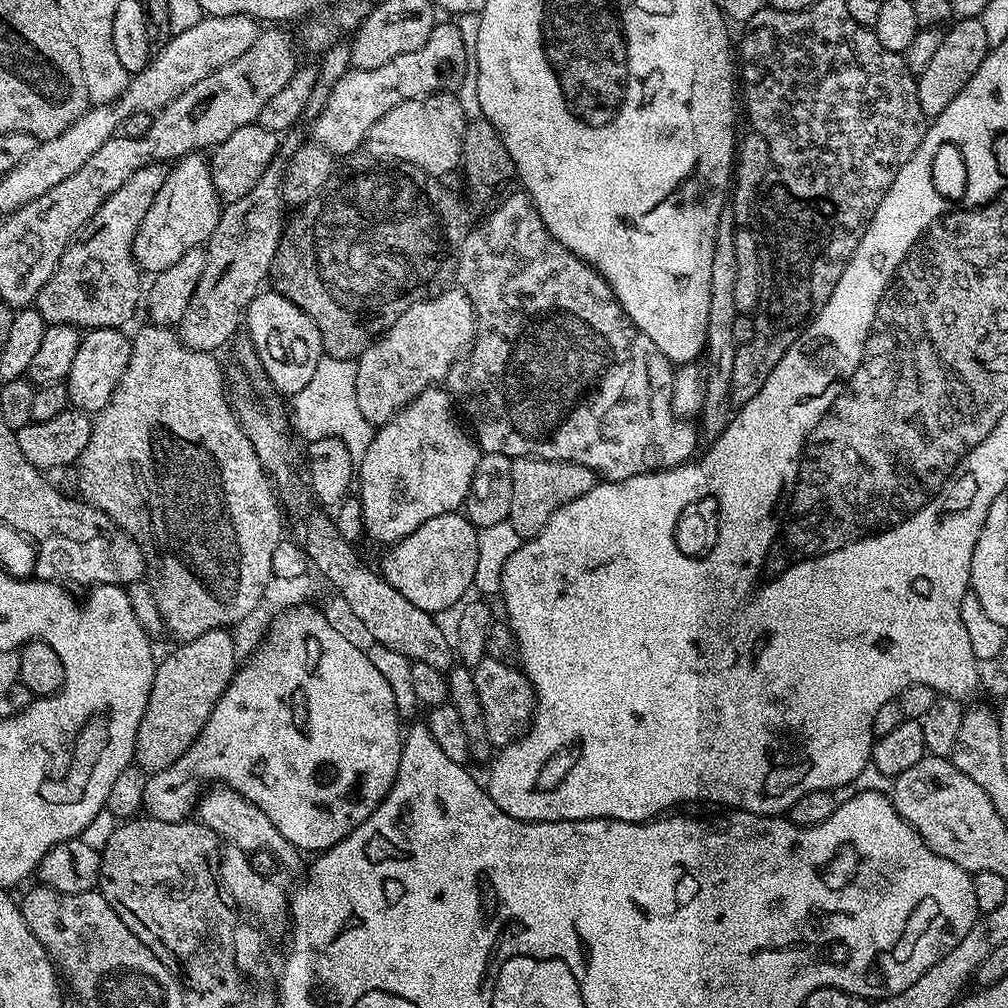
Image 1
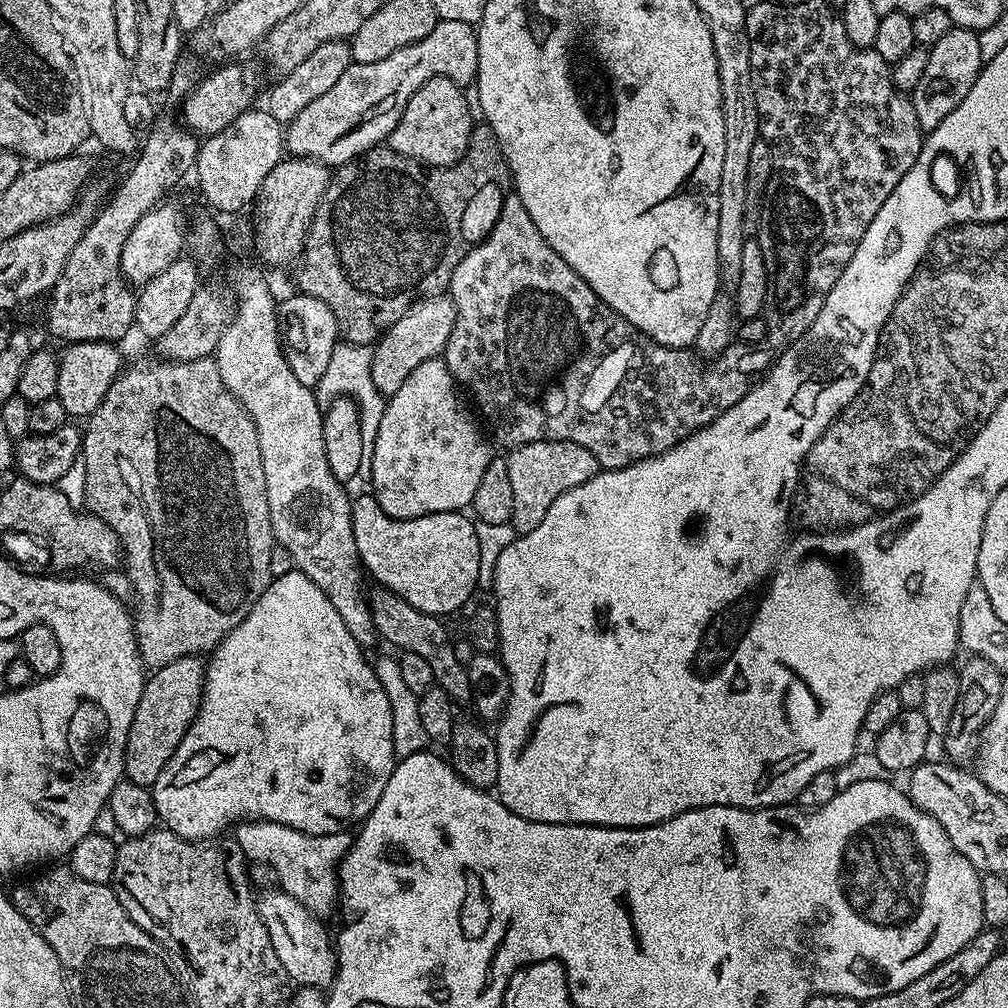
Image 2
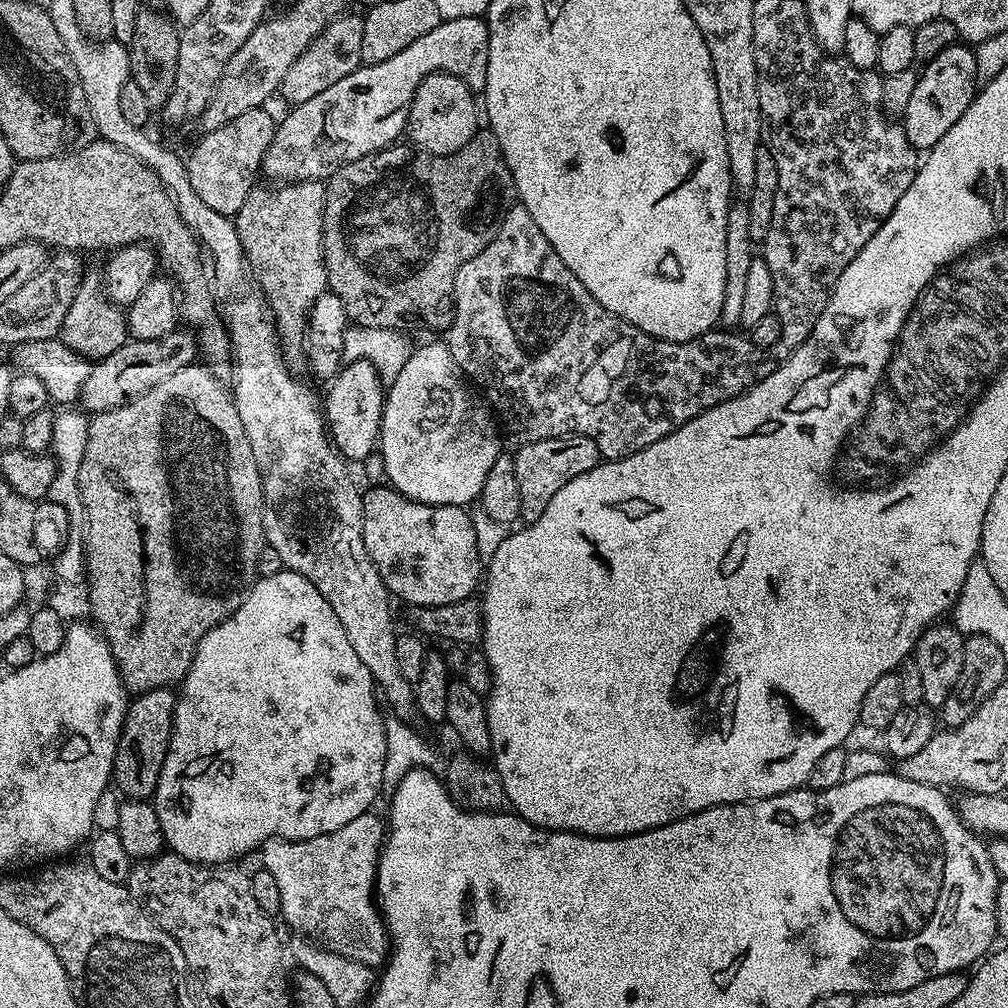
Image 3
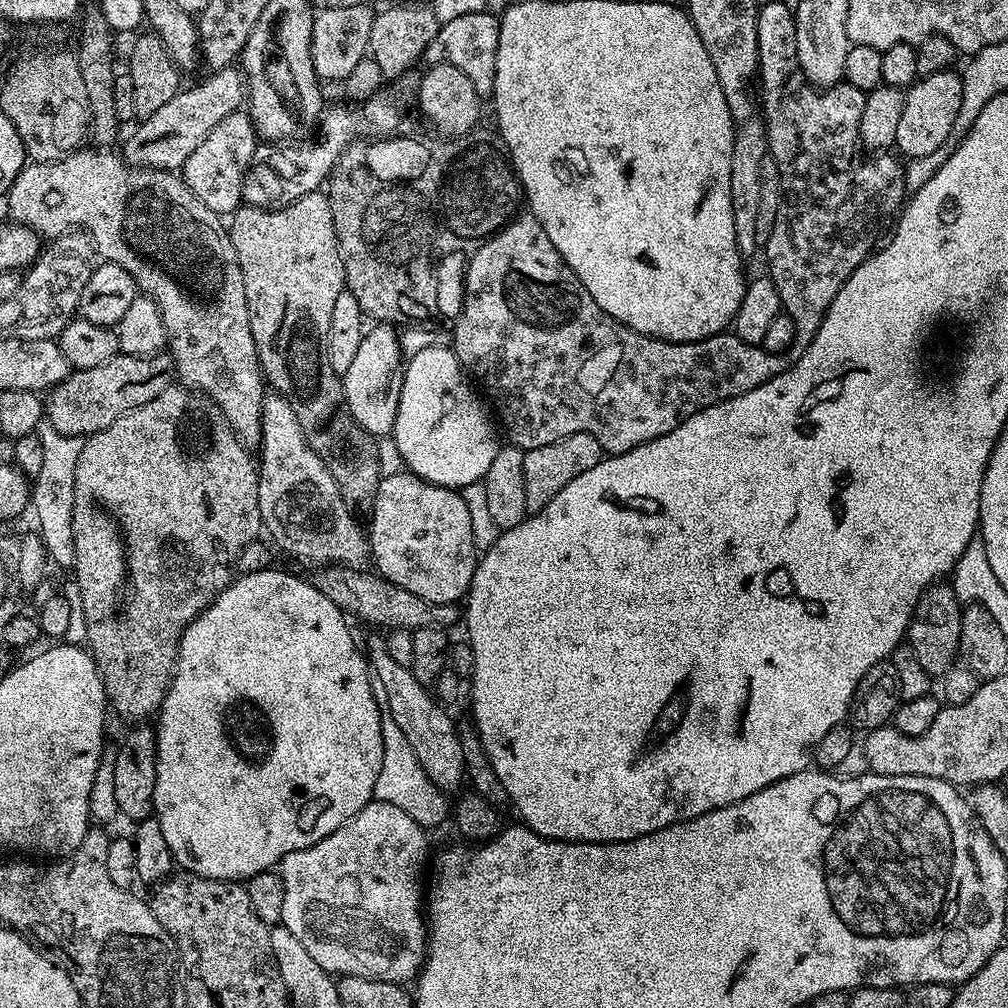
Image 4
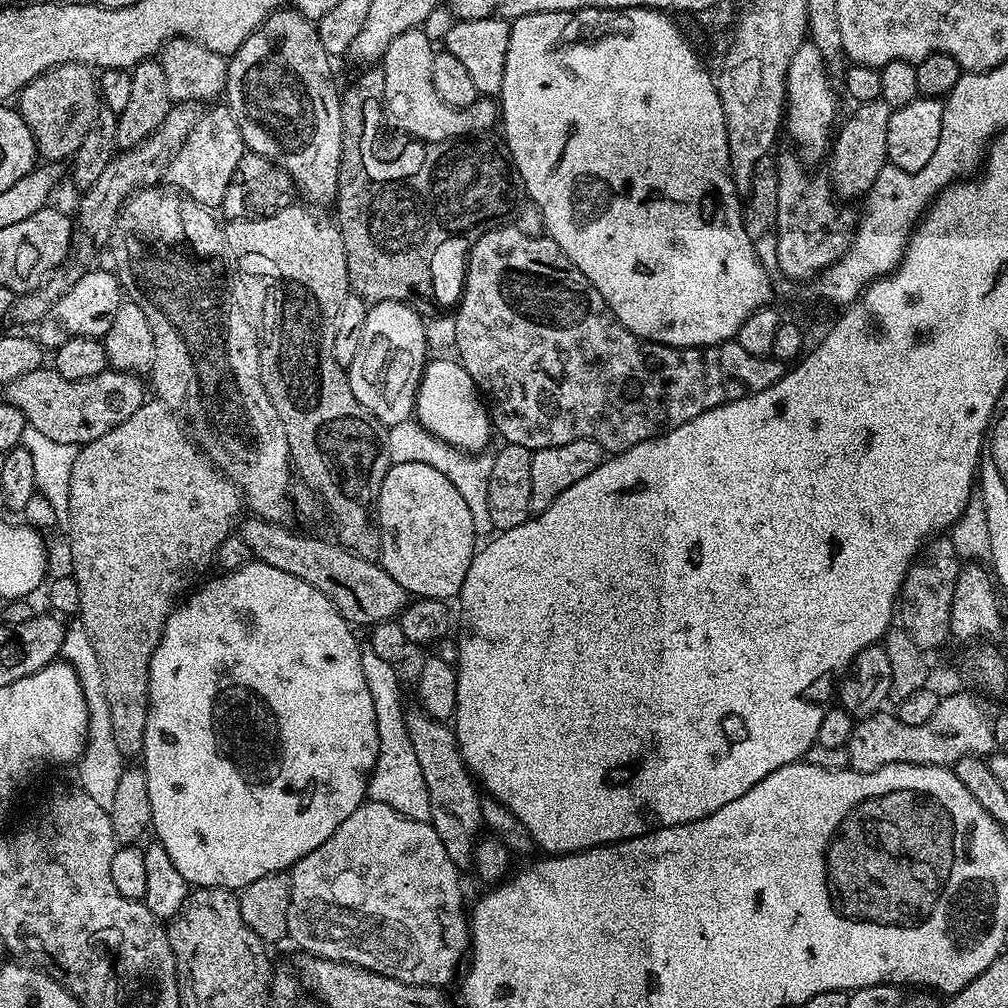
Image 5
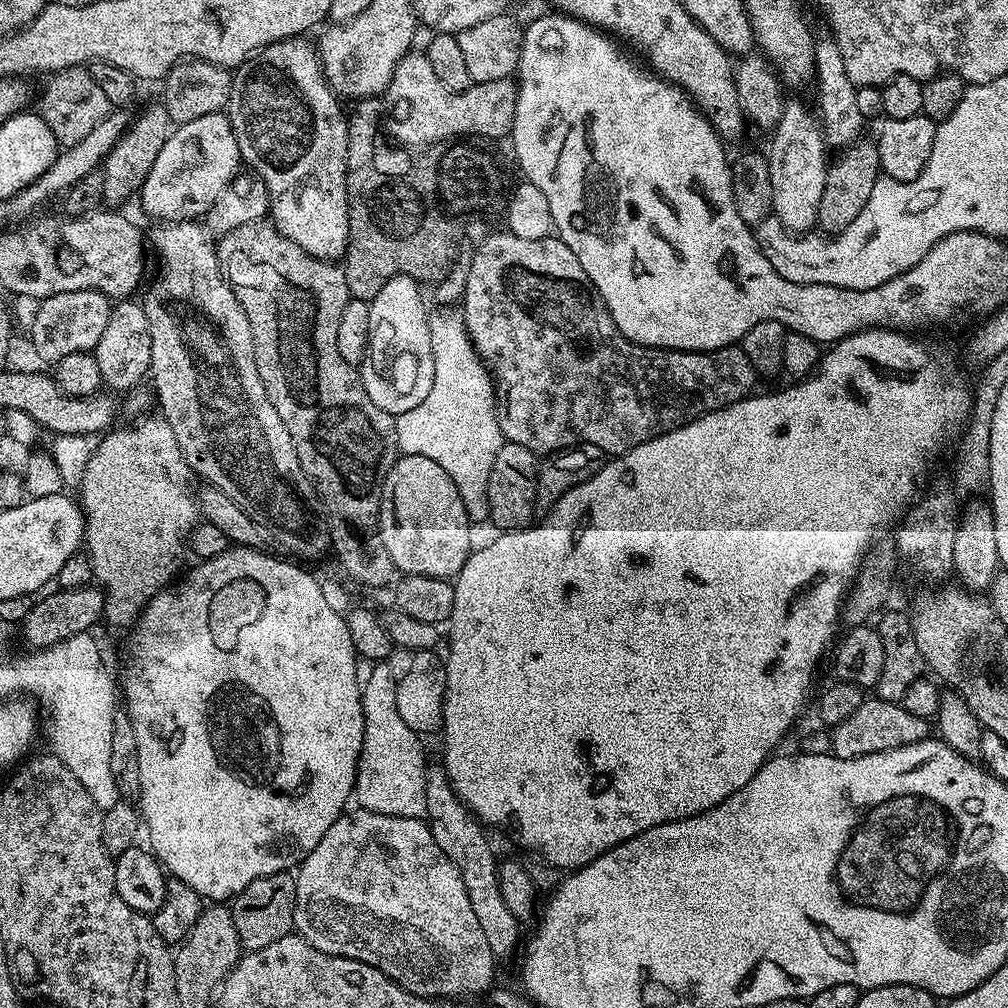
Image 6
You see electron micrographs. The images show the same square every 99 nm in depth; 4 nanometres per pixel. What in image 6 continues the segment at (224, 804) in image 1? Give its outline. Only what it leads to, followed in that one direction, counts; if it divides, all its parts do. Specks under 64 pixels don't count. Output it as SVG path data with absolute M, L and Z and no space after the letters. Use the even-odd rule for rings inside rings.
M359 806L341 812L340 817L322 834L322 842L310 850L307 858L298 865L294 872L296 878L296 901L294 902L295 931L310 946L322 950L326 954L354 958L358 962L366 962L382 974L386 974L398 986L410 990L410 994L418 994L429 998L480 998L493 987L492 979L496 976L497 957L490 950L490 942L486 942L486 934L482 934L482 926L470 906L470 894L466 894L466 882L462 882L462 874L458 874L458 866L442 854L442 846L434 842L434 834L430 834L427 823L423 819L387 816L371 812Z

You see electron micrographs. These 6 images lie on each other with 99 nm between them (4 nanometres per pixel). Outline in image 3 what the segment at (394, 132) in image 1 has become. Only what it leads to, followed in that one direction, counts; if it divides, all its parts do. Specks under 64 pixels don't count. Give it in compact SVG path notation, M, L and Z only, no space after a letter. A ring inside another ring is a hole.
M435 72L425 78L418 86L414 98L410 102L408 111L407 139L412 139L420 147L421 153L430 156L449 156L470 138L478 135L476 128L476 108L478 112L478 100L472 91L458 78L449 72Z

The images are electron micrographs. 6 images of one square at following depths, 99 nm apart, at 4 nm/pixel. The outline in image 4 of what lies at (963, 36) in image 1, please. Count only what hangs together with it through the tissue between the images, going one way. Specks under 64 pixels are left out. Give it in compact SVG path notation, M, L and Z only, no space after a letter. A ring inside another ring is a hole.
M949 70L917 79L904 92L902 118L898 122L895 151L901 157L917 160L934 154L934 150L945 147L953 139L952 127L958 118L958 106L962 106L962 75Z

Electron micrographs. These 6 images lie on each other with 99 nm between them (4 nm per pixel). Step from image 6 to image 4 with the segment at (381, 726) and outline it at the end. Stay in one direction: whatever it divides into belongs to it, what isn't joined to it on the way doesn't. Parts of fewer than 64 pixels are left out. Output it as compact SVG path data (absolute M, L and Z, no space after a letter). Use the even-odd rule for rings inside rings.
M373 683L374 698L380 707L382 722L382 770L378 770L378 782L374 782L374 797L382 802L390 802L390 806L398 806L398 810L406 810L414 822L418 822L425 830L433 830L444 819L450 816L450 800L439 786L430 782L426 770L422 770L422 762L414 755L410 742L406 742L406 734L394 722L390 715L390 706L386 706L386 690L382 685Z

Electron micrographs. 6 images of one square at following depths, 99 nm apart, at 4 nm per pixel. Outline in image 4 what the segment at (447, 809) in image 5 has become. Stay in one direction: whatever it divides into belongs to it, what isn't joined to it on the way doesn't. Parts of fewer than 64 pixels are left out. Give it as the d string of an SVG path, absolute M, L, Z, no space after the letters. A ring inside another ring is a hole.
M380 634L374 635L378 636L369 638L368 648L366 644L366 659L374 675L375 683L382 685L386 690L386 706L390 706L390 715L394 717L395 724L402 729L402 734L406 734L406 742L410 742L410 747L413 748L418 762L422 762L422 770L426 770L430 782L437 784L441 792L452 794L452 791L460 783L464 784L466 780L457 721L448 717L449 709L436 699L430 691L429 685L418 682L418 678L414 678L411 668L398 666L398 662L394 662L394 658L390 658L390 650L386 650L384 645L385 637Z

